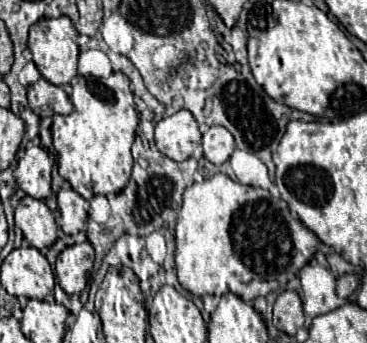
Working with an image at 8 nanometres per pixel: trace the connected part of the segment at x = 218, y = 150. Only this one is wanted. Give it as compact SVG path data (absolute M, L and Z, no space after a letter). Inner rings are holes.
M213 125L209 127L207 133L203 133L203 153L205 159L211 161L213 165L223 165L233 151L235 151L235 139L225 127Z

